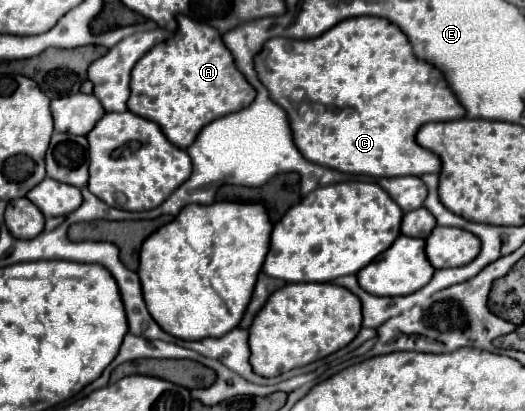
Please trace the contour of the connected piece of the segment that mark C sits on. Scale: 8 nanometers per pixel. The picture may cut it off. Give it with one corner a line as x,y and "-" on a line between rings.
356,16
356,18
342,20
340,24
336,24
334,28
330,28
328,32
324,32
322,36
310,38
310,40
270,38
264,44
262,52
254,58
254,64
256,64
256,72
258,72
260,82
270,92
270,98
286,110
286,114
290,118
294,142
296,142
298,150
302,152
302,156
306,160
314,162
314,164
320,164
320,166
326,166
326,168
332,168
332,170
340,170
340,172
348,172
348,174
368,174
368,176
374,176
374,178
382,178
382,176
408,176
408,174
410,176
422,176
422,174
428,174
428,172
438,174
440,172
440,158
434,152
430,152
430,150
426,150
426,148
422,148
422,146
416,144
416,132
426,122
434,122
434,120
456,120
456,118
462,118
466,114
466,110
462,108
462,104
456,100
456,96
454,96
454,92
452,92
446,76
434,64
424,62
418,56
414,56
412,46
410,46
410,40
406,38
406,34
396,24
392,24
390,20
378,18
378,16

